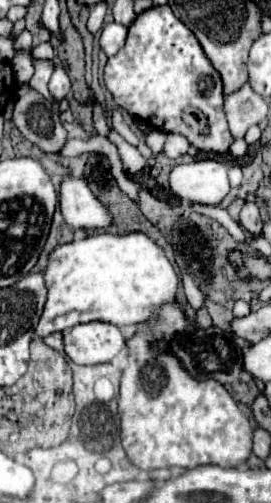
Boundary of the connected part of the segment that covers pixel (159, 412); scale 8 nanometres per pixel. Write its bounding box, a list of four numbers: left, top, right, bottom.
[121,305,251,469]

